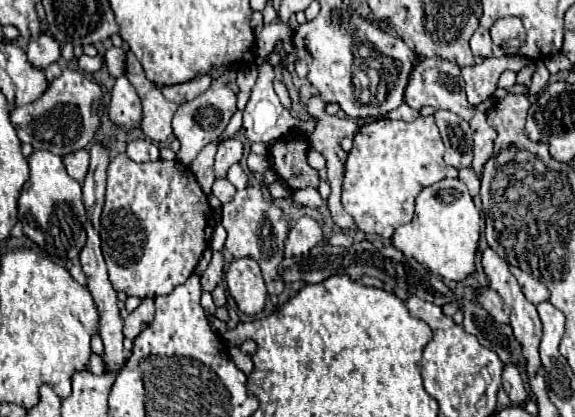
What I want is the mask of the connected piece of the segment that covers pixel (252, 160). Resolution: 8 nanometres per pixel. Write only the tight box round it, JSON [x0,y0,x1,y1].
[247,153,269,173]

